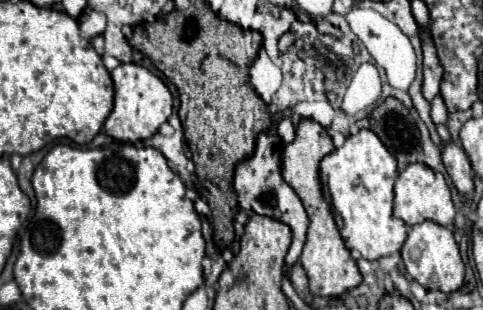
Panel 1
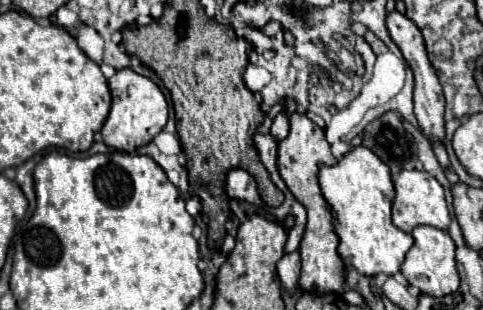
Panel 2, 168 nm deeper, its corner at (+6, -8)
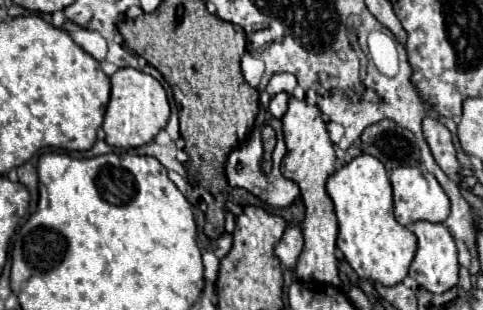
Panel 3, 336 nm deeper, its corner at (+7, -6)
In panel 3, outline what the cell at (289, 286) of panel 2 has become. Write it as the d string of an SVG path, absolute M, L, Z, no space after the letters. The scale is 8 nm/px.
M289 224L281 242L275 246L275 254L279 256L281 264L287 266L287 268L293 268L299 254L303 250L303 234L301 234L301 228L299 224Z

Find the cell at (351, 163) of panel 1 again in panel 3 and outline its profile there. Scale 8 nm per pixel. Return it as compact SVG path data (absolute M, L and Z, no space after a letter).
M359 154L329 178L327 192L335 202L335 214L339 220L337 248L359 278L383 286L403 282L417 250L417 238L393 216L393 190L383 164L369 154Z

